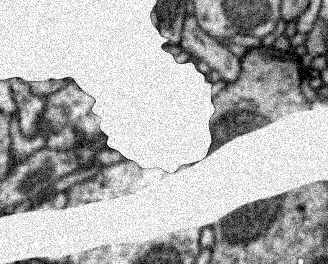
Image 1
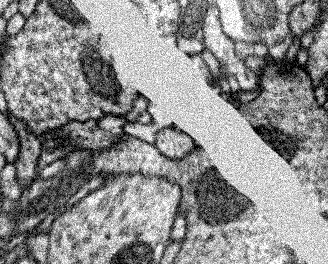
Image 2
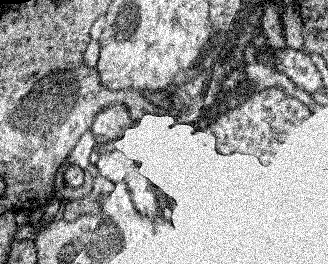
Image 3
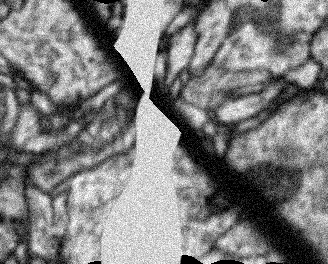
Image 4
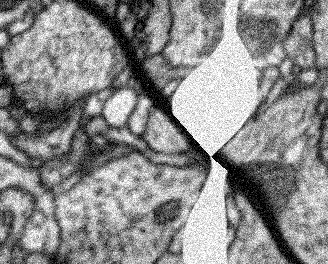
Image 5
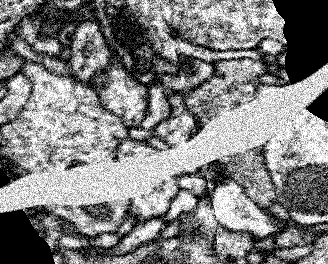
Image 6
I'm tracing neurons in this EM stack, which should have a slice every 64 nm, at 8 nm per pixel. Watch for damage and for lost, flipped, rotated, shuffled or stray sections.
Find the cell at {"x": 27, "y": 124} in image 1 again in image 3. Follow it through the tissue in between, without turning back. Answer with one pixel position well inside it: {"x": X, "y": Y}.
{"x": 273, "y": 32}

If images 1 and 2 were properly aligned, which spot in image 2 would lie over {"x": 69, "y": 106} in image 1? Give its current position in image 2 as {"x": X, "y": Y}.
{"x": 67, "y": 141}

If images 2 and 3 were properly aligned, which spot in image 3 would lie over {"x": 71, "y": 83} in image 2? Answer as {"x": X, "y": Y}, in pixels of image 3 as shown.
{"x": 249, "y": 149}

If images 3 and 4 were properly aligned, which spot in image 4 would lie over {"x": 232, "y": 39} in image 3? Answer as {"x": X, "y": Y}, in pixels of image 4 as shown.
{"x": 63, "y": 159}

